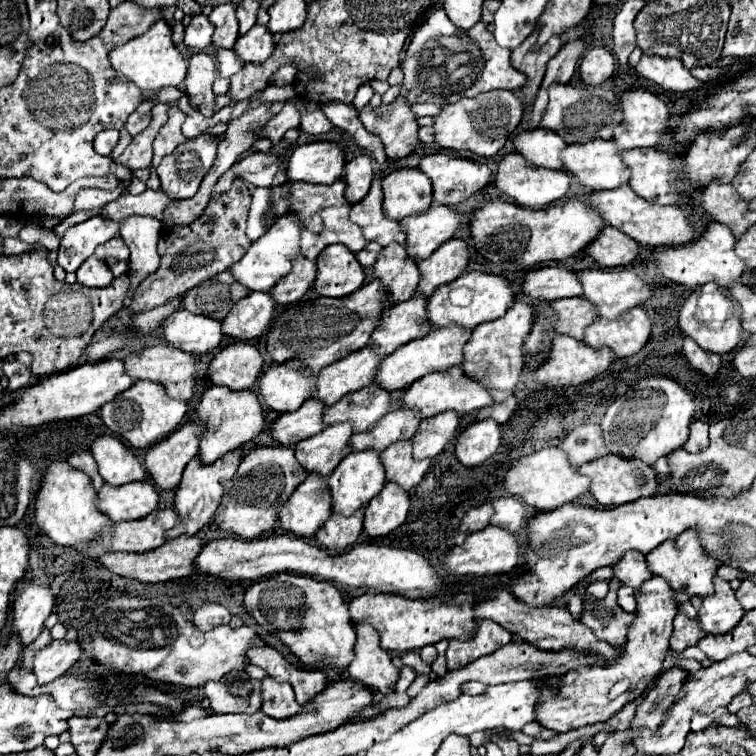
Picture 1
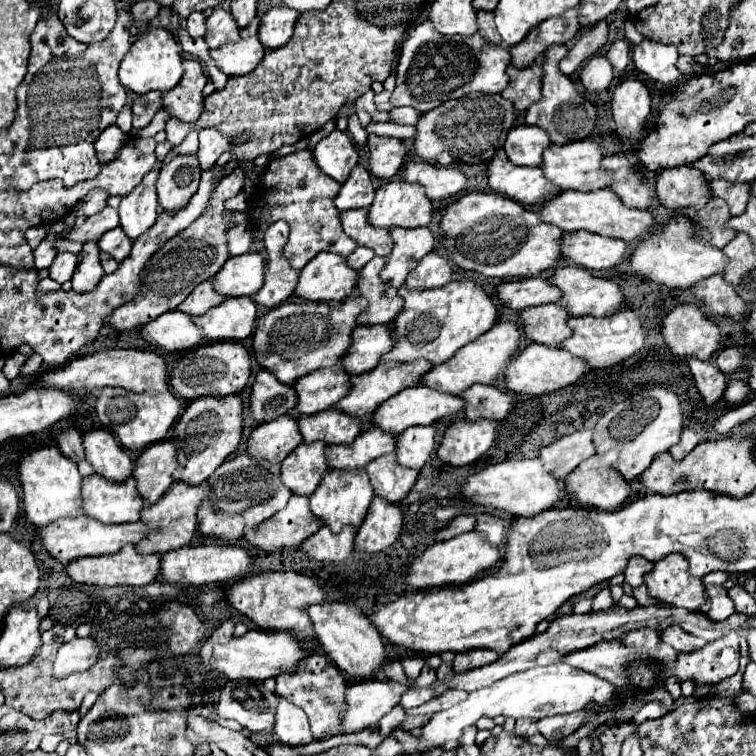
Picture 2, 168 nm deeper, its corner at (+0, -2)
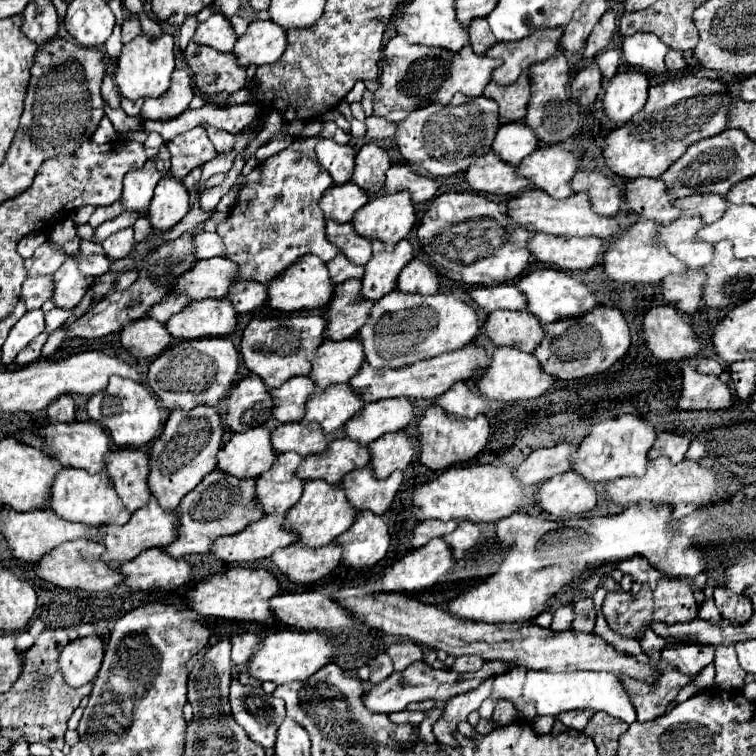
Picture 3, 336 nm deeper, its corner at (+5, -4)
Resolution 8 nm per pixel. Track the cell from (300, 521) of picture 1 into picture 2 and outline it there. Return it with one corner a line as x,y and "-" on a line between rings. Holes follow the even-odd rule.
292,494
290,502
284,510
274,514
274,518
268,518
258,526
258,530
250,530
250,534
244,534
244,538
264,550
274,552
276,548
298,548
314,530
324,526
324,522
312,514
308,496

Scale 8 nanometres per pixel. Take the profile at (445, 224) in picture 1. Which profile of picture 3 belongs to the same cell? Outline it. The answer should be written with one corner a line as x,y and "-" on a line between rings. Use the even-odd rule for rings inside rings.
371,240
371,246
373,256
365,264
363,288
359,294
363,300
379,300
381,296
393,292
401,268
413,258
413,246
409,240
401,240
393,252
383,250
379,240

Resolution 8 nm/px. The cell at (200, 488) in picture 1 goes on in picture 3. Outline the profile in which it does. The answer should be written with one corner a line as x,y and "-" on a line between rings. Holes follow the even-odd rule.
155,498
149,500
147,506
135,510
131,514
131,520
125,526
93,526
87,532
87,538
93,542
101,542
105,546
105,552
101,554
101,560
105,562
127,562
139,556
147,548
161,548
173,542
177,538
177,512
161,508

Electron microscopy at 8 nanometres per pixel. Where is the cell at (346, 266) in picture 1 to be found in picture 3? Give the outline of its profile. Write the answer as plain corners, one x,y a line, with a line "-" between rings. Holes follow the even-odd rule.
303,256
295,264
291,264
285,272
275,276
267,286
267,300
265,306
279,310
279,312
297,312
309,308
325,308
333,294
333,282
329,280
329,272
325,272
323,260
317,256

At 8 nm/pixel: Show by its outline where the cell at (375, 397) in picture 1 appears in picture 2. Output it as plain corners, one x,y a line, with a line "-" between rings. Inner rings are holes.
334,408
300,418
304,442
322,440
326,444
352,444
354,438
362,432
362,428
364,428
362,418
348,416

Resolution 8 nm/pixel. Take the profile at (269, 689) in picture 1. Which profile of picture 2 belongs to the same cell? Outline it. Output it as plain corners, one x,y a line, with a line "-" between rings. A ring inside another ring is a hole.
278,696
274,734
280,742
290,744
290,746
308,744
314,738
312,732
310,732
308,722
306,722
304,710
294,706
290,700
286,700
282,696

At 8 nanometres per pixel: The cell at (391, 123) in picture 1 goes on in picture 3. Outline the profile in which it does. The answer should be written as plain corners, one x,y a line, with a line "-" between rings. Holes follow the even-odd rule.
365,144
355,158
355,172
351,182
363,188
367,194
379,194
383,190
385,172
391,166
391,160
383,148
377,144

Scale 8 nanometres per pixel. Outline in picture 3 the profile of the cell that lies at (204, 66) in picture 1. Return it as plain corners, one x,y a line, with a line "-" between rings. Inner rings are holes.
175,70
171,74
169,90
159,98
145,100
141,116
149,120
171,120
173,116
179,116
183,110
187,110
191,98
193,98
193,88
191,88
189,70

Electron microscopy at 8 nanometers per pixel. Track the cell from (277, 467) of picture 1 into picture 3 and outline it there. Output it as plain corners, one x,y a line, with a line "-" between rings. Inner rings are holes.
213,470
191,490
179,504
179,534
177,538
167,544
163,550
169,556
181,558
185,554
205,554
209,552
211,544
227,534
237,534
251,522
263,518
263,512
253,504
255,498
255,480
241,480
231,474

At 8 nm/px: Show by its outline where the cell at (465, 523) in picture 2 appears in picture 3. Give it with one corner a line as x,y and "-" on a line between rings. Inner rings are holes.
425,520
421,524
417,524
413,528
413,534
411,534
411,546
413,548
421,548
423,544
427,544
431,538
439,538
439,536
445,536
449,532
453,532
457,528
457,522
455,520
449,520
449,522
443,522
443,520

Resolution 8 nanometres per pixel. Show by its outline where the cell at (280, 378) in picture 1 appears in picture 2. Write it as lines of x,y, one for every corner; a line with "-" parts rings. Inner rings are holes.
260,370
252,384
250,414
256,422
270,422
298,404
298,394
292,386
282,384
272,370

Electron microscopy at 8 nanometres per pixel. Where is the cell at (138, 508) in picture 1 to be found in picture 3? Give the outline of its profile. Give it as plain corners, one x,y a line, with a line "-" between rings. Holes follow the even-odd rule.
63,468
53,480
49,510
53,510
63,520
83,522
89,526
101,526
103,524
123,526
131,518
131,514
125,512
125,506
121,504
117,492
113,490
113,484
111,484
105,470
97,472
97,474
89,474
89,472
77,470
77,468

